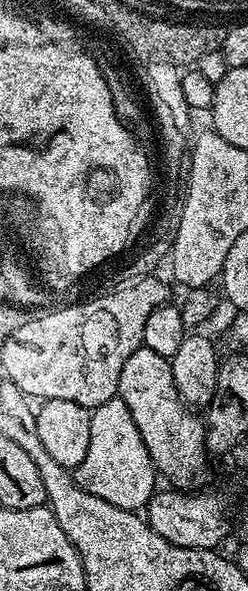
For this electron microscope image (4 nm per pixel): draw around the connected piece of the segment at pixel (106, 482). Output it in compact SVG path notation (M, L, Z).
M118 395L93 408L89 448L72 476L83 491L101 497L118 508L138 511L147 506L156 490L158 475L130 409Z

